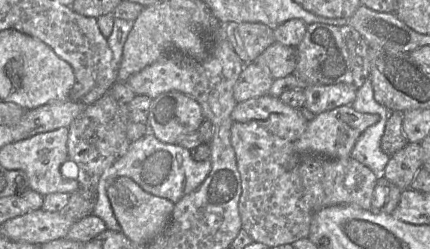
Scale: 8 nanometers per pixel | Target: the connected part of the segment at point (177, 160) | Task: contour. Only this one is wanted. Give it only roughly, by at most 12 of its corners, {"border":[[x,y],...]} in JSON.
{"border":[[149,132],[104,170],[93,214],[122,232],[107,195],[116,177],[176,203],[195,191],[210,158]]}

